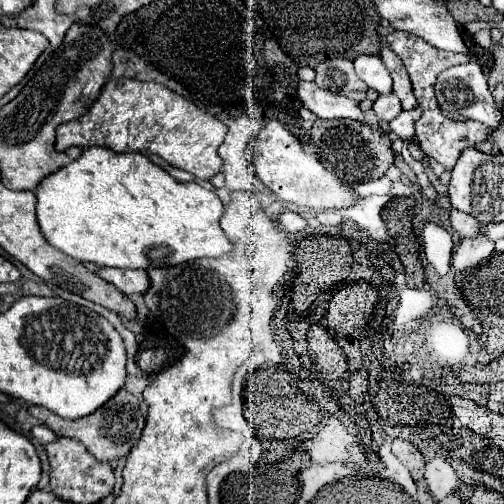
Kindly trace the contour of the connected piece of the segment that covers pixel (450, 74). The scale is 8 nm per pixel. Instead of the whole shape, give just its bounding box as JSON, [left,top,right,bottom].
[436,60,502,128]

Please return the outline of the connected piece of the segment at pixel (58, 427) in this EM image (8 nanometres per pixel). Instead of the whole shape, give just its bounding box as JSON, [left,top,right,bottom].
[36,388,144,462]

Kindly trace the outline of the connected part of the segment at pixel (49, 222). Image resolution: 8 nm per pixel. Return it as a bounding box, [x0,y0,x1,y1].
[36,146,232,268]

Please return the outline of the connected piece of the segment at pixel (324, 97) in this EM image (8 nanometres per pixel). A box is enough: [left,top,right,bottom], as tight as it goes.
[298,82,366,122]

